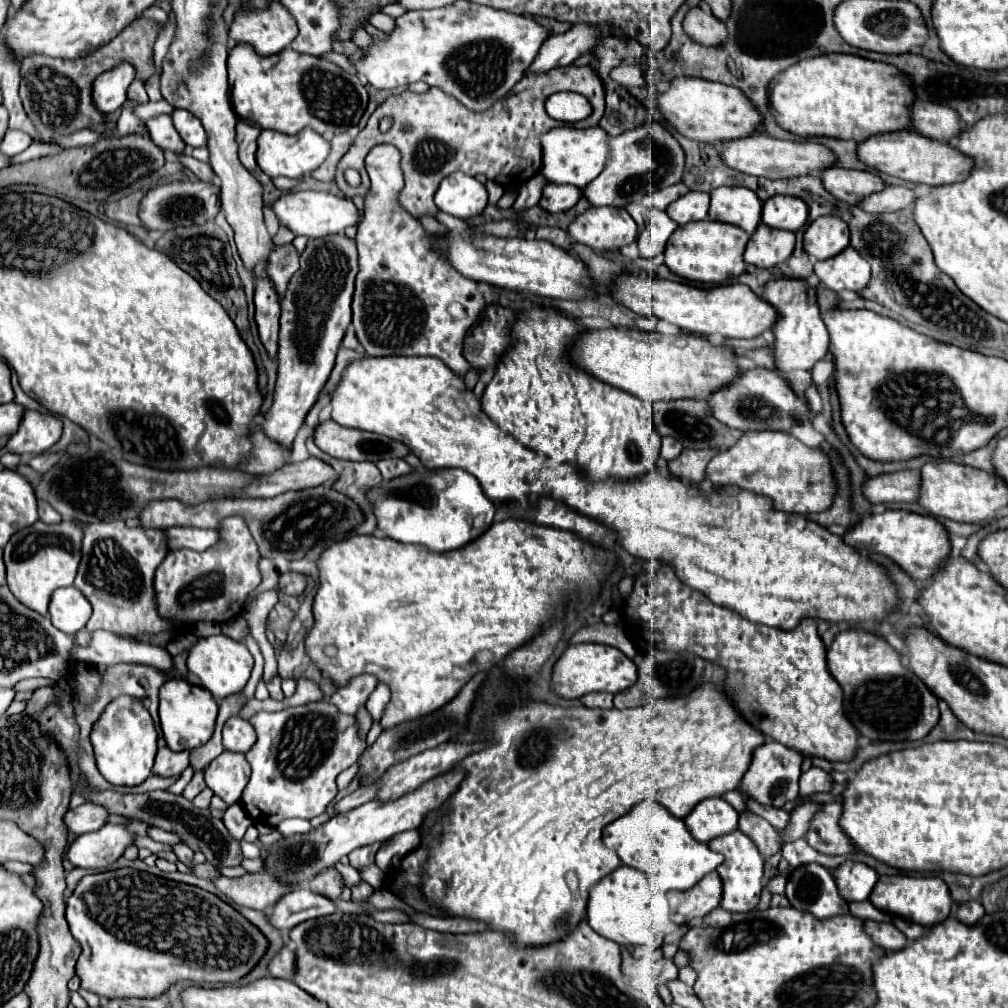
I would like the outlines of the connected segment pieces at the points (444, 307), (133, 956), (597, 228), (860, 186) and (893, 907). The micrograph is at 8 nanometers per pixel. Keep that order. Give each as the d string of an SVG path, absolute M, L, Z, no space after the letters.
M378 145L366 157L366 171L370 175L370 191L364 197L364 219L358 225L356 243L360 255L360 271L356 275L356 291L352 301L352 325L356 337L370 357L388 355L432 355L442 359L454 373L466 375L470 365L462 355L466 331L486 307L478 291L478 283L458 273L446 259L440 243L424 231L424 227L410 217L398 203L404 187L400 155L392 145Z
M130 867L116 869L116 871L104 871L104 873L96 873L96 875L86 875L78 883L76 891L66 899L66 921L72 929L74 939L82 947L82 963L76 963L76 975L82 981L82 989L92 991L98 997L106 997L106 999L132 999L132 997L134 999L154 999L154 997L160 997L162 993L166 993L170 985L174 985L178 981L188 981L188 979L196 981L196 983L236 983L244 975L248 975L256 967L256 963L264 957L264 953L268 951L268 939L262 935L262 931L258 931L246 917L242 917L232 905L228 905L214 893L208 893L194 885L168 881L168 879L156 877L152 873L142 873L142 871L136 871Z
M590 207L568 227L570 237L594 251L616 251L638 237L638 225L620 207Z
M828 167L822 171L824 187L840 201L846 203L858 203L858 199L864 199L866 195L872 195L874 191L882 191L886 183L880 175L870 171L854 171L844 167Z
M908 875L880 877L868 901L884 913L902 915L902 919L910 919L924 927L932 927L934 923L940 923L950 915L952 909L950 891L940 877L908 877Z

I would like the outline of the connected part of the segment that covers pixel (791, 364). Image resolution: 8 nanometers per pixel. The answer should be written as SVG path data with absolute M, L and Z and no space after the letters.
M788 277L786 279L774 279L774 281L766 283L762 297L768 303L772 303L780 313L780 319L774 325L776 367L790 381L796 395L806 397L804 391L812 385L812 367L828 351L828 331L826 331L826 325L822 321L822 315L820 315L816 287L808 285L806 279L788 279Z

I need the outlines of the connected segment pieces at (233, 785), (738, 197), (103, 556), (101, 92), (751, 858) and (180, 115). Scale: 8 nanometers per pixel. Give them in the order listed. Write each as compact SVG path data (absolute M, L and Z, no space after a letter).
M220 753L204 771L206 785L228 805L238 803L250 781L250 765L242 753Z
M718 187L710 191L710 219L736 225L748 235L760 223L762 201L748 187Z
M122 519L118 521L98 521L82 525L82 561L74 585L86 595L92 605L92 617L82 631L76 633L76 643L86 647L90 635L98 629L118 633L122 637L142 637L156 635L168 629L180 629L172 619L160 617L156 609L154 593L154 571L168 553L166 531L164 529L130 529Z
M122 63L118 67L98 75L98 79L94 81L94 87L92 87L94 107L98 107L98 111L102 111L102 115L108 115L108 113L114 113L116 109L120 109L126 101L126 91L132 81L134 81L134 67L128 63Z
M734 831L730 835L718 837L708 843L712 851L718 851L724 855L724 863L718 865L718 875L722 879L722 903L720 907L732 913L748 913L758 905L760 891L762 891L762 875L764 875L764 857L760 855L754 841L744 835L742 831Z
M174 109L170 117L174 127L178 129L178 135L186 145L190 147L206 145L206 131L202 129L202 123L198 117L194 117L190 111L184 111L184 109Z

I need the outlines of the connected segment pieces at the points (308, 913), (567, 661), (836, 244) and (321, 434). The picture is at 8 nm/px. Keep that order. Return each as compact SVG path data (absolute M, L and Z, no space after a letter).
M298 887L286 893L270 911L270 921L278 929L290 931L298 923L308 919L318 919L324 915L336 913L336 903L332 899L324 899L322 895L310 891L308 887Z
M578 643L570 645L560 659L554 663L550 687L562 699L580 699L592 691L606 691L606 693L620 693L636 683L638 671L632 659L628 659L622 651L610 645L600 643Z
M824 215L812 221L804 233L804 251L814 259L830 259L850 243L848 225L834 215Z
M336 421L318 423L314 429L314 443L328 455L338 459L350 461L378 461L388 457L404 457L410 451L384 435L362 431L362 429L348 429L338 425Z

